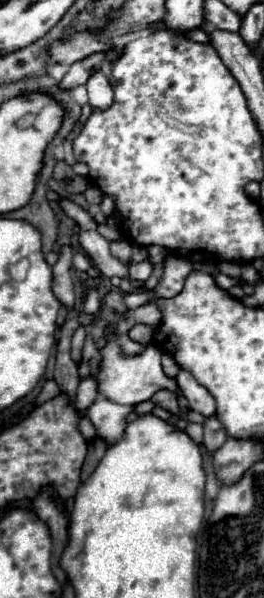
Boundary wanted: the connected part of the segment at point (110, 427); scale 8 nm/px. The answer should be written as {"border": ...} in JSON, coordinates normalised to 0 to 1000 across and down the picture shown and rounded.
{"border":[[[371,664],[333,684],[326,697],[364,714],[364,727],[402,737],[402,744],[432,744],[462,734],[477,717],[477,697],[508,687],[500,677],[447,677],[394,664]]]}

